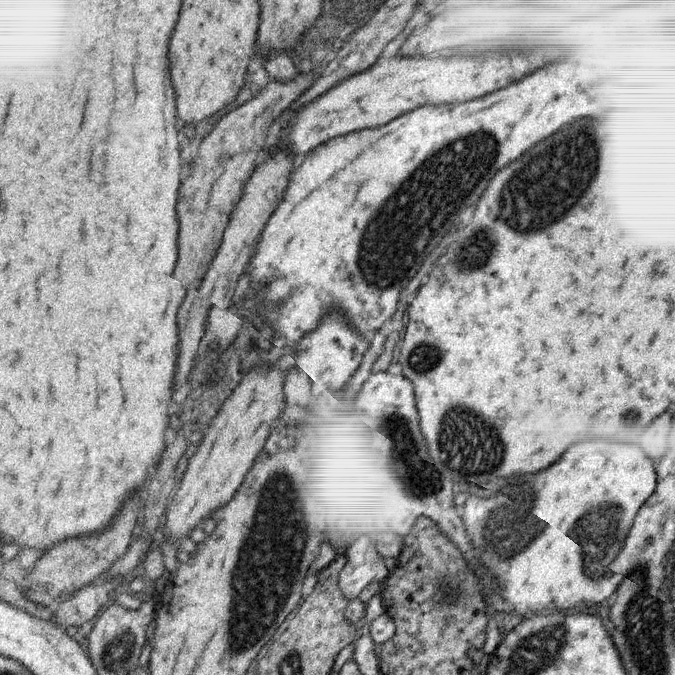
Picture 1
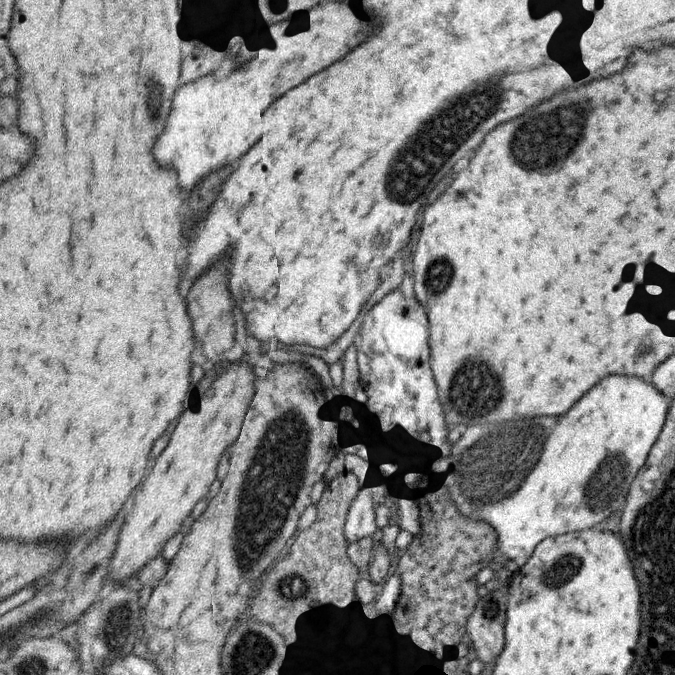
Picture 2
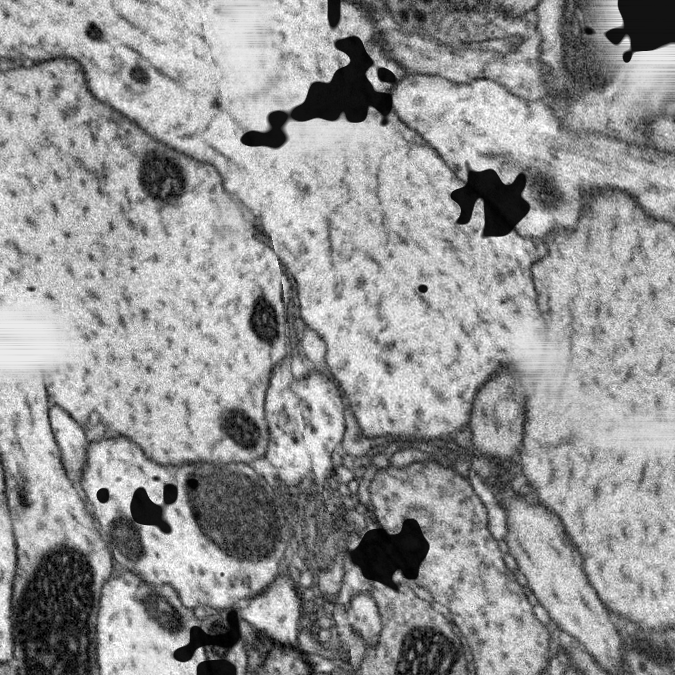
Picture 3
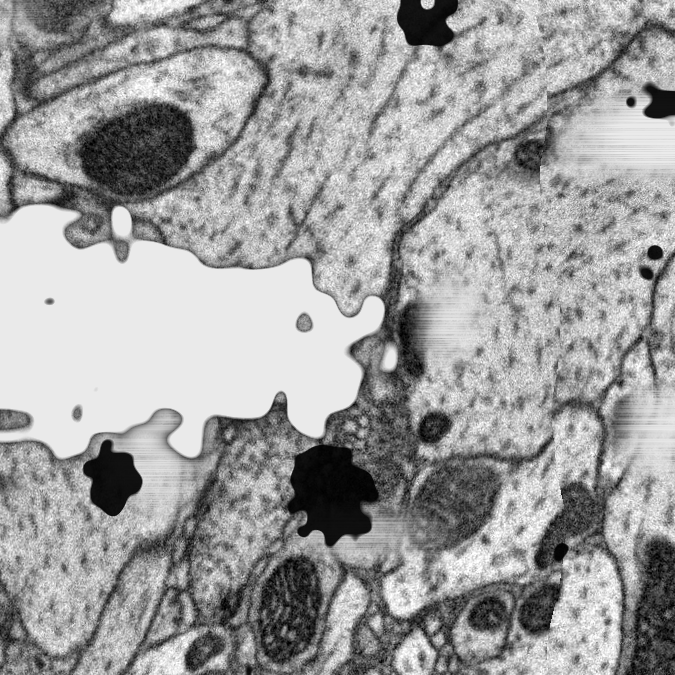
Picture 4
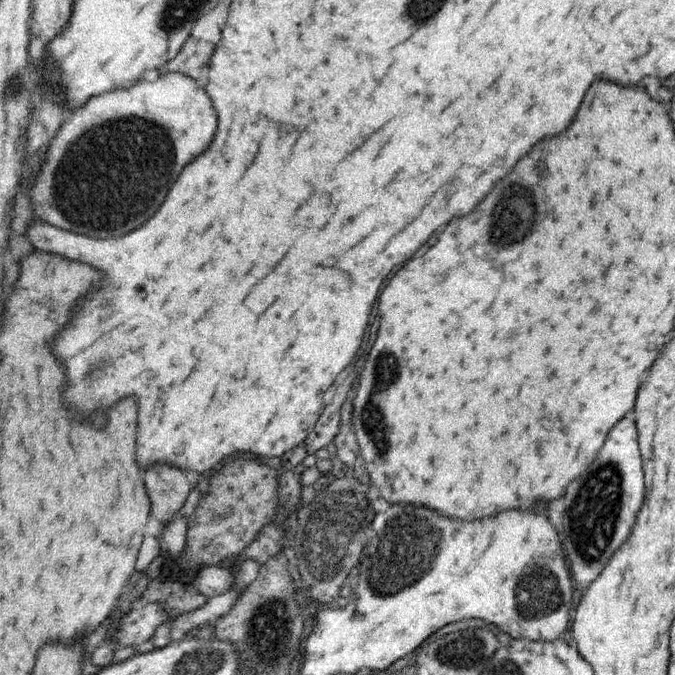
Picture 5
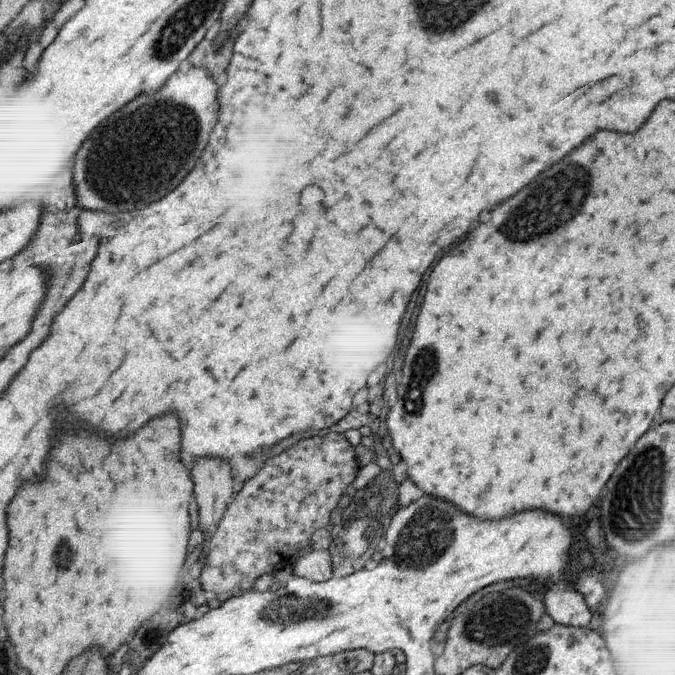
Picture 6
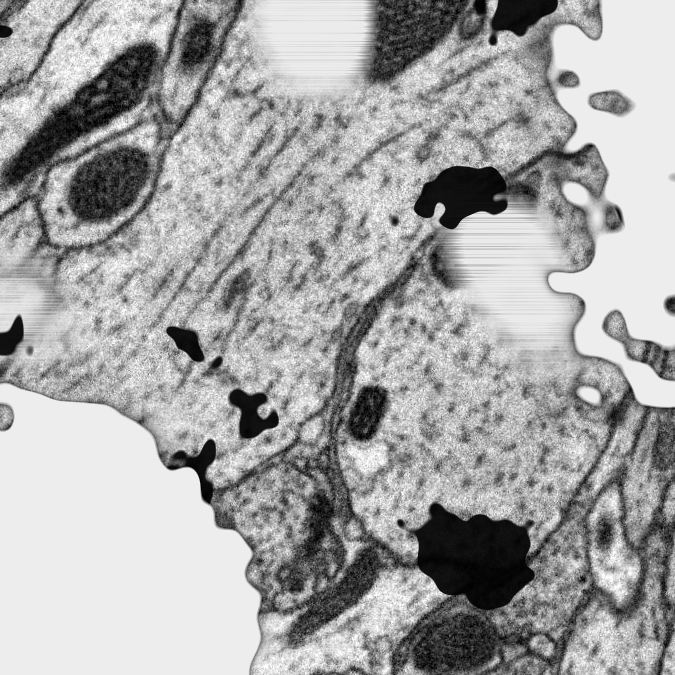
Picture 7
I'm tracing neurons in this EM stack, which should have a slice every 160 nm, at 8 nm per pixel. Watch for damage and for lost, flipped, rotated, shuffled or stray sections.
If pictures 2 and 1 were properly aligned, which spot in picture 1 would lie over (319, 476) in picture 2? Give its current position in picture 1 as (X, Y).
(306, 567)

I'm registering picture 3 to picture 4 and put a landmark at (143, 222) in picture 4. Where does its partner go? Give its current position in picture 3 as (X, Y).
(558, 271)

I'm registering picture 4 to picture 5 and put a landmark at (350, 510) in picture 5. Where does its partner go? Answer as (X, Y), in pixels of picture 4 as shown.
(382, 480)

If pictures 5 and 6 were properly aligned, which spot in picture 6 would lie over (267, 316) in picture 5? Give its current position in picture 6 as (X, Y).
(318, 283)

